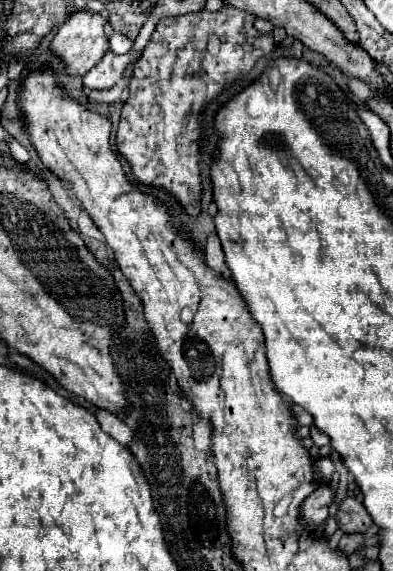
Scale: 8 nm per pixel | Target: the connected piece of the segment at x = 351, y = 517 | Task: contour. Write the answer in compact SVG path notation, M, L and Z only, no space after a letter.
M346 497L338 505L336 523L338 529L342 529L344 533L366 533L366 529L372 525L372 519L358 499Z

